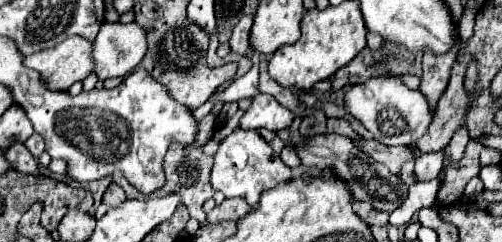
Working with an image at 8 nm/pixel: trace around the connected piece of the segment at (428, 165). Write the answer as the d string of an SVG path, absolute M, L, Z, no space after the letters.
M433 152L433 154L421 154L415 160L415 174L417 180L433 180L441 174L443 170L443 152Z

